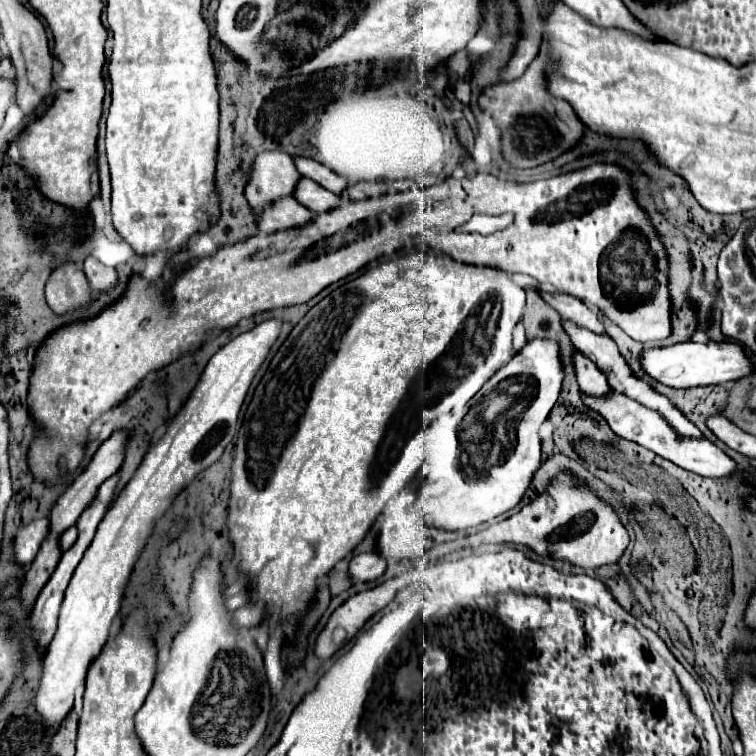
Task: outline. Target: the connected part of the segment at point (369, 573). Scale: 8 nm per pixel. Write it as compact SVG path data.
M359 553L349 561L347 575L351 583L369 583L385 573L387 561L379 553Z

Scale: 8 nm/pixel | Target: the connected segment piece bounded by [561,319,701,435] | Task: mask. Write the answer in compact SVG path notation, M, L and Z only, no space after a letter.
M561 319L561 327L563 327L563 331L569 335L571 343L575 345L575 349L577 349L579 353L583 353L585 357L589 357L589 359L599 367L599 371L605 373L607 383L609 383L609 387L611 387L613 391L619 391L619 393L623 393L623 395L627 395L627 397L643 403L645 407L663 411L663 417L665 417L669 423L675 423L675 429L677 429L677 431L683 431L683 435L701 435L699 429L697 429L693 423L687 423L687 419L683 419L683 415L679 415L679 411L675 411L675 407L671 407L671 401L669 401L669 399L663 399L663 395L655 393L645 381L633 377L633 373L631 373L631 369L627 367L625 359L619 355L615 343L611 343L611 339L607 339L607 335L597 335L597 333L593 333L593 331L585 329L585 327L579 327L577 323L571 323L571 321L567 321L567 319Z

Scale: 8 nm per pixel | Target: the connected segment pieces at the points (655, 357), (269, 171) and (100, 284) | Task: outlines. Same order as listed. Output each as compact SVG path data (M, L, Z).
M685 341L685 343L677 343L669 347L655 347L649 351L641 351L639 365L647 377L675 389L689 389L689 387L699 387L699 385L723 385L729 381L737 381L753 371L753 365L745 357L743 347L735 341L721 341L721 343Z
M281 151L257 155L251 169L251 179L245 187L247 201L255 211L263 211L263 207L283 197L291 197L299 179L301 175L291 155Z
M93 257L85 259L85 275L95 293L109 293L117 285L117 271L113 267L105 267Z

